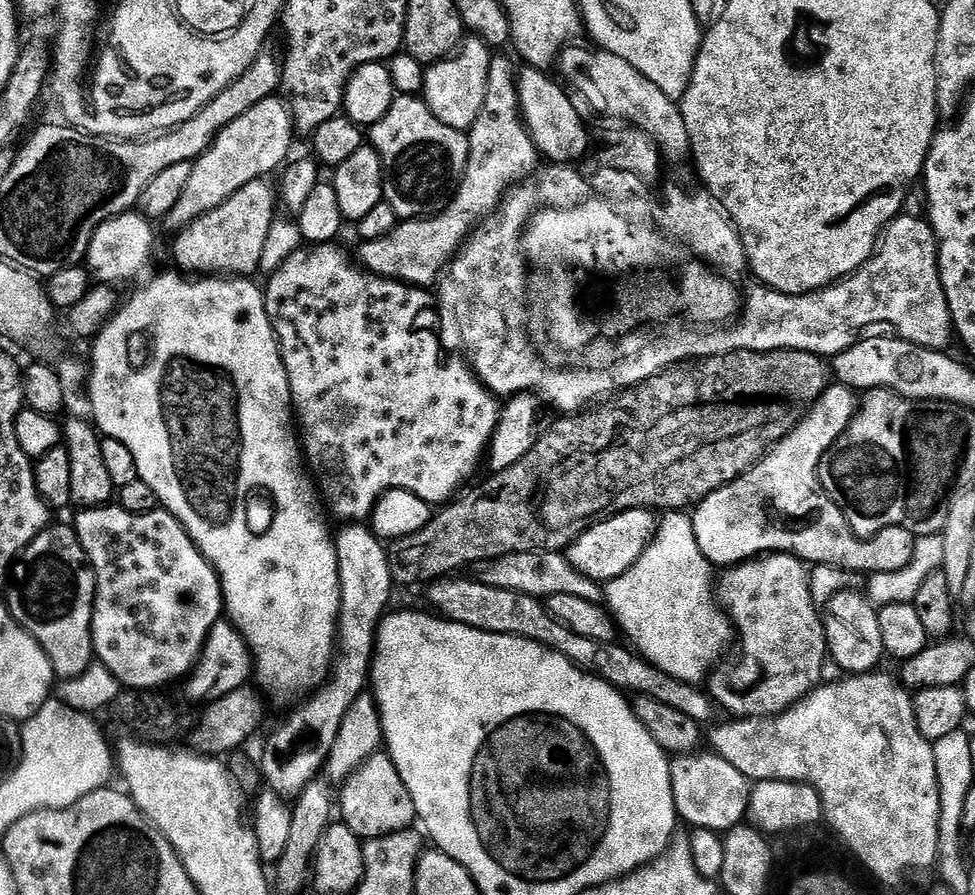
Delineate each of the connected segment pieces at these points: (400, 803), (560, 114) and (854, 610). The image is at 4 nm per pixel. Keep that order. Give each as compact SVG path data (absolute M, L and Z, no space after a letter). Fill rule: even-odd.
M381 750L366 758L343 781L341 788L344 789L338 792L339 819L354 830L361 842L377 840L379 836L395 832L407 832L417 823L414 798L410 798L410 790L406 790L406 782L402 782L402 774L398 774L398 766L394 766L387 751Z
M521 67L516 77L516 94L520 99L520 118L534 142L537 153L553 165L571 165L588 148L588 128L576 104L548 77L547 71Z
M843 590L836 592L822 608L824 633L828 639L831 663L836 663L844 674L871 672L879 660L885 659L882 633L878 626L878 609L871 604L863 591Z

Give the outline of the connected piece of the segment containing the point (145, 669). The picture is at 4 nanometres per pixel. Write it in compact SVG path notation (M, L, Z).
M101 506L77 513L74 521L76 536L88 555L92 573L96 575L96 601L92 611L95 659L128 690L164 690L160 688L175 680L183 681L196 667L210 630L222 619L224 592L216 569L196 549L184 527L166 511L157 510L139 516L119 506Z

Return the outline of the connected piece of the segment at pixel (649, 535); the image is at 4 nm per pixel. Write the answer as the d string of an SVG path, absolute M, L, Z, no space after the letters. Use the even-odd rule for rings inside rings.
M647 508L626 510L609 520L598 522L592 528L586 529L573 544L568 545L566 555L570 566L574 566L574 570L578 570L586 578L597 582L618 578L626 574L626 570L630 570L630 566L634 566L634 562L638 562L638 558L648 549L656 534L657 523L657 513Z

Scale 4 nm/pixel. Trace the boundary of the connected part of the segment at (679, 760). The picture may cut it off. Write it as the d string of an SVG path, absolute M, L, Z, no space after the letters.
M713 752L683 753L671 761L671 784L677 815L691 827L728 831L749 813L751 783L725 759Z

